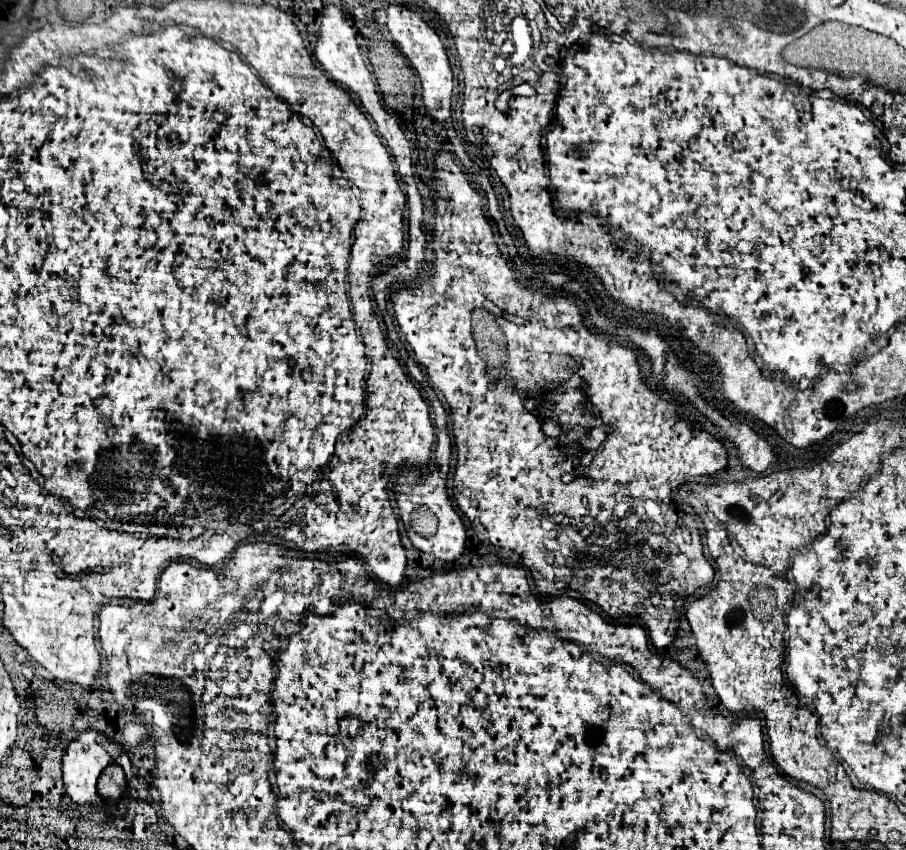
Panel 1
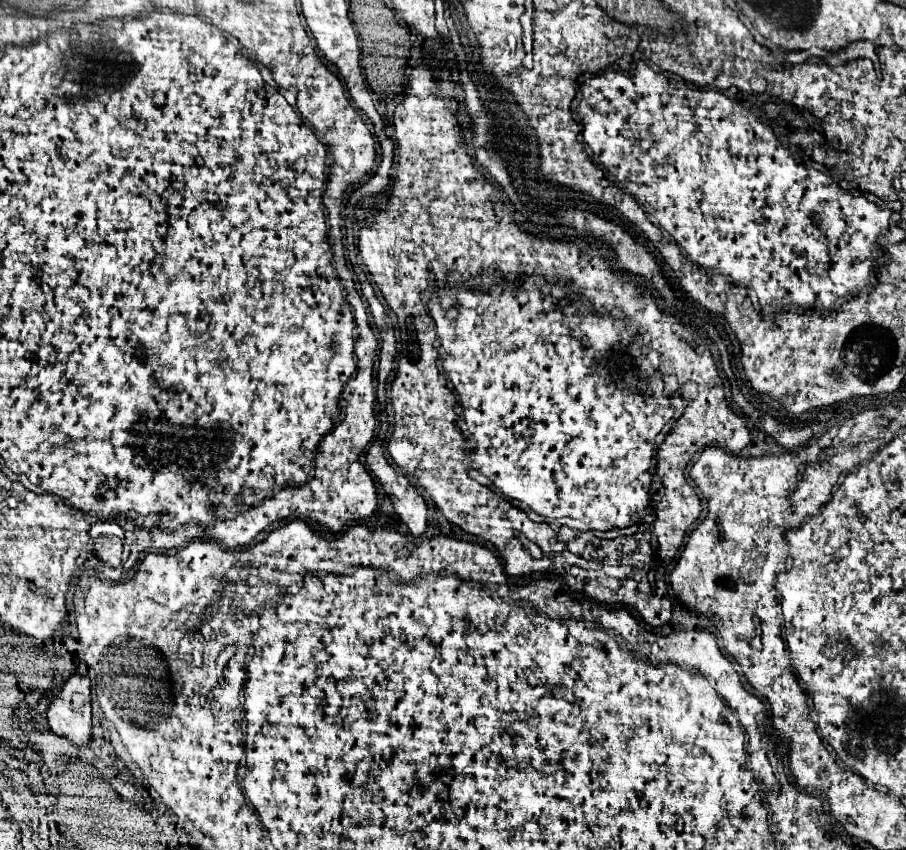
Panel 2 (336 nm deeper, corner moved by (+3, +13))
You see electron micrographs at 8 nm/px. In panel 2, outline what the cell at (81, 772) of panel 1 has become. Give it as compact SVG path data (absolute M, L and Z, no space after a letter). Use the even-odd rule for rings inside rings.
M72 676L54 696L48 708L48 724L56 736L66 738L78 748L92 740L92 708L90 708L90 680L86 676Z

